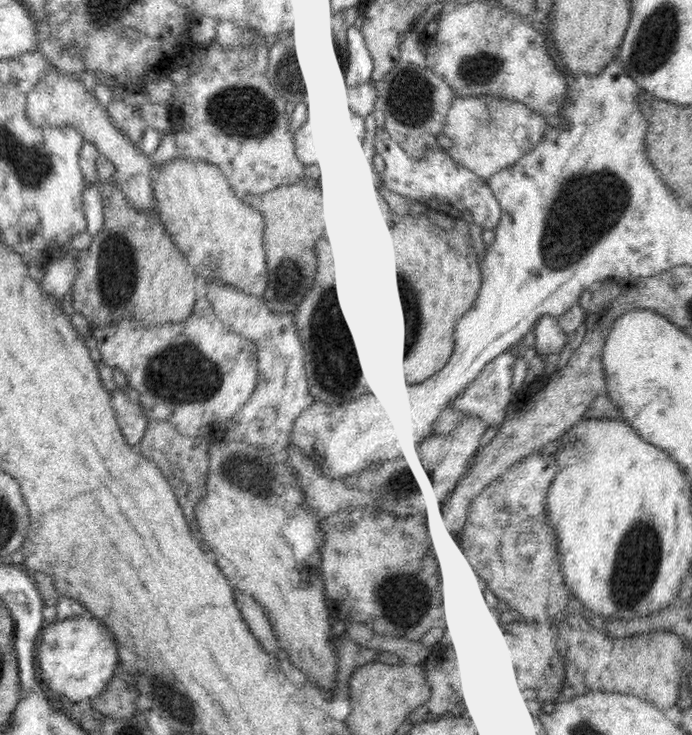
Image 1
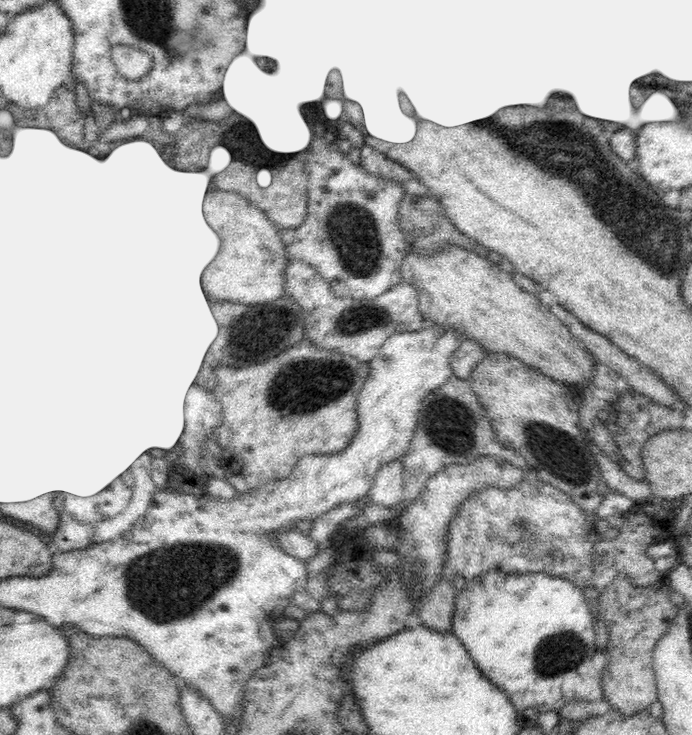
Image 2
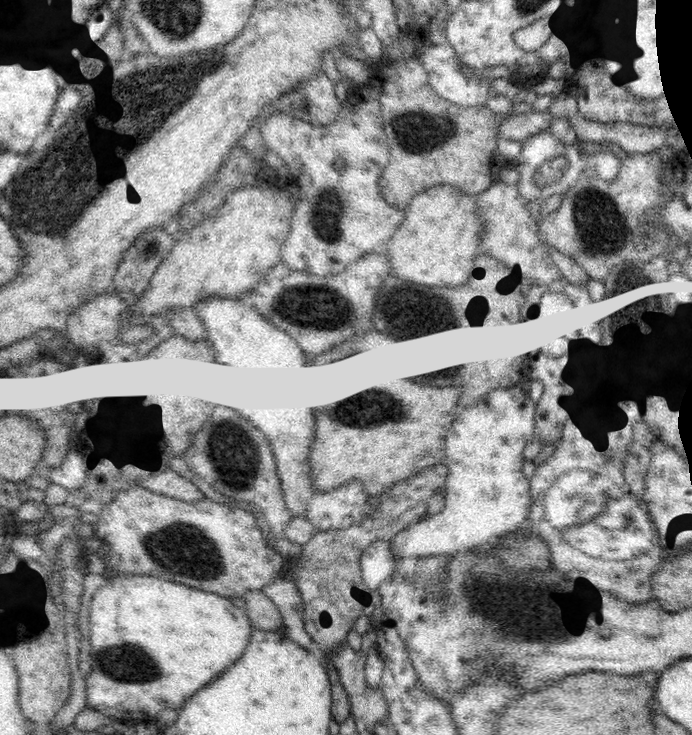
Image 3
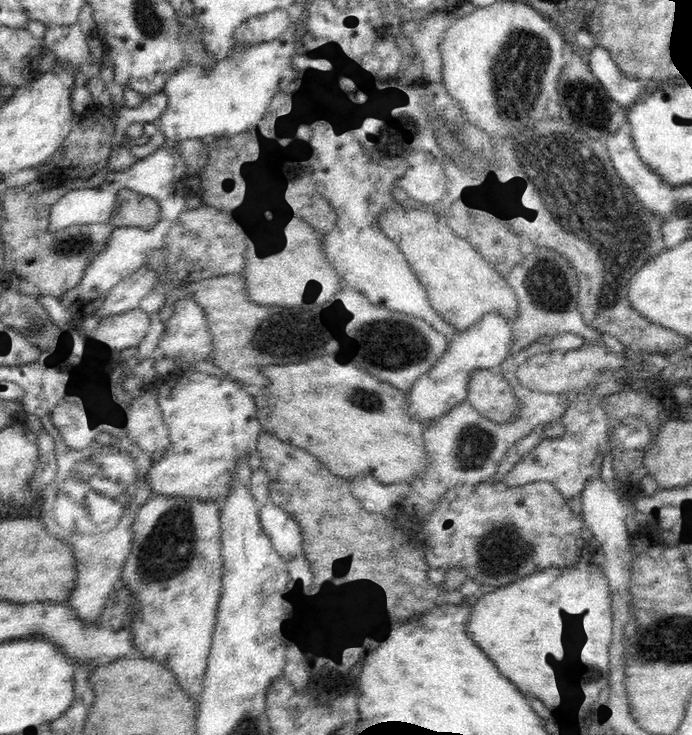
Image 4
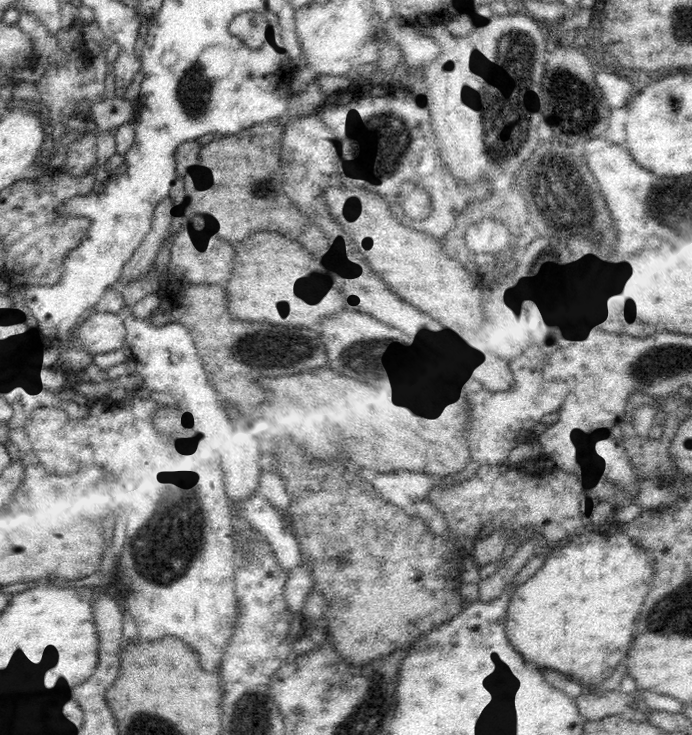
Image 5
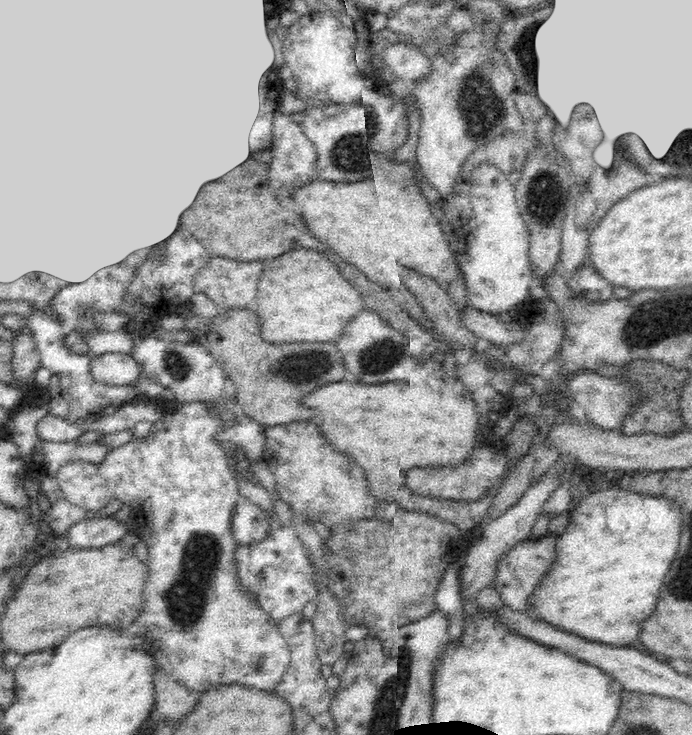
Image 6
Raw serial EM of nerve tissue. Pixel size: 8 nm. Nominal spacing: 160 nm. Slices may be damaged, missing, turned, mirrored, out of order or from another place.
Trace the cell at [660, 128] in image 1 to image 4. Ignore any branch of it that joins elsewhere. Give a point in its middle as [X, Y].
[143, 728]

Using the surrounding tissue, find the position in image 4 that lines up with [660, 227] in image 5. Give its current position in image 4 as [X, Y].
[676, 224]

